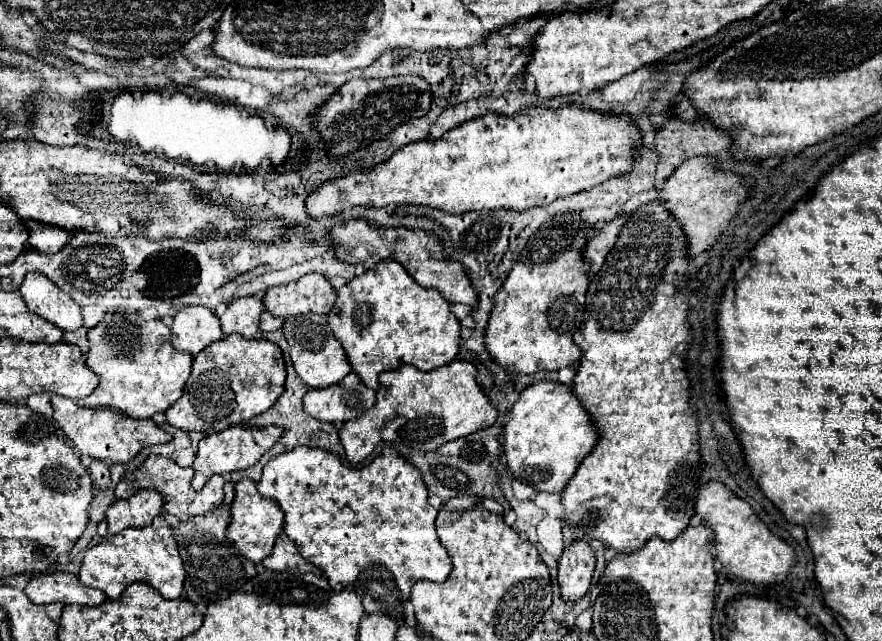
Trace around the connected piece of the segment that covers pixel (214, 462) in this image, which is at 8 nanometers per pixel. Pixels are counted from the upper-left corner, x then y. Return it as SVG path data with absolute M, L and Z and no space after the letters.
M228 427L226 431L220 433L212 433L208 437L204 437L198 443L198 453L196 453L196 461L194 461L194 479L192 479L192 487L194 489L202 489L206 485L206 481L216 475L216 473L232 473L232 471L240 471L240 469L248 469L252 467L282 435L280 427L266 427L266 429L250 429L250 427Z

